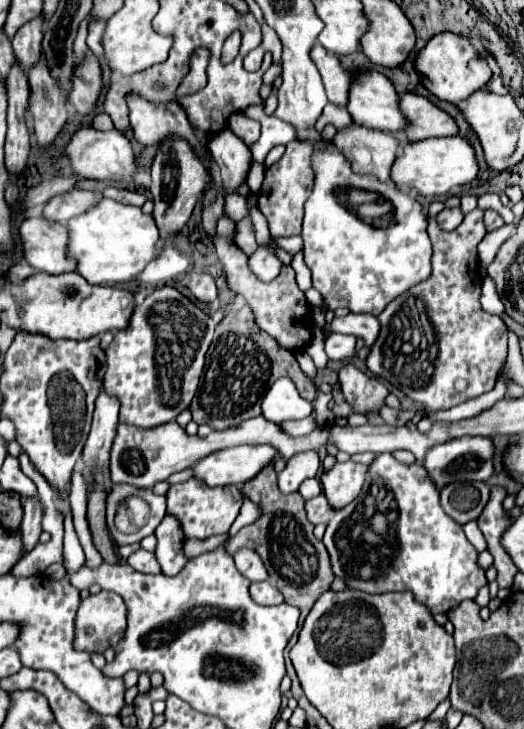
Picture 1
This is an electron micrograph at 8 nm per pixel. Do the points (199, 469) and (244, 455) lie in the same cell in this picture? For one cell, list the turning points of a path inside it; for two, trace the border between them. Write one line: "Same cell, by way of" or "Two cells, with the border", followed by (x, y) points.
Same cell, by way of (222, 466)

